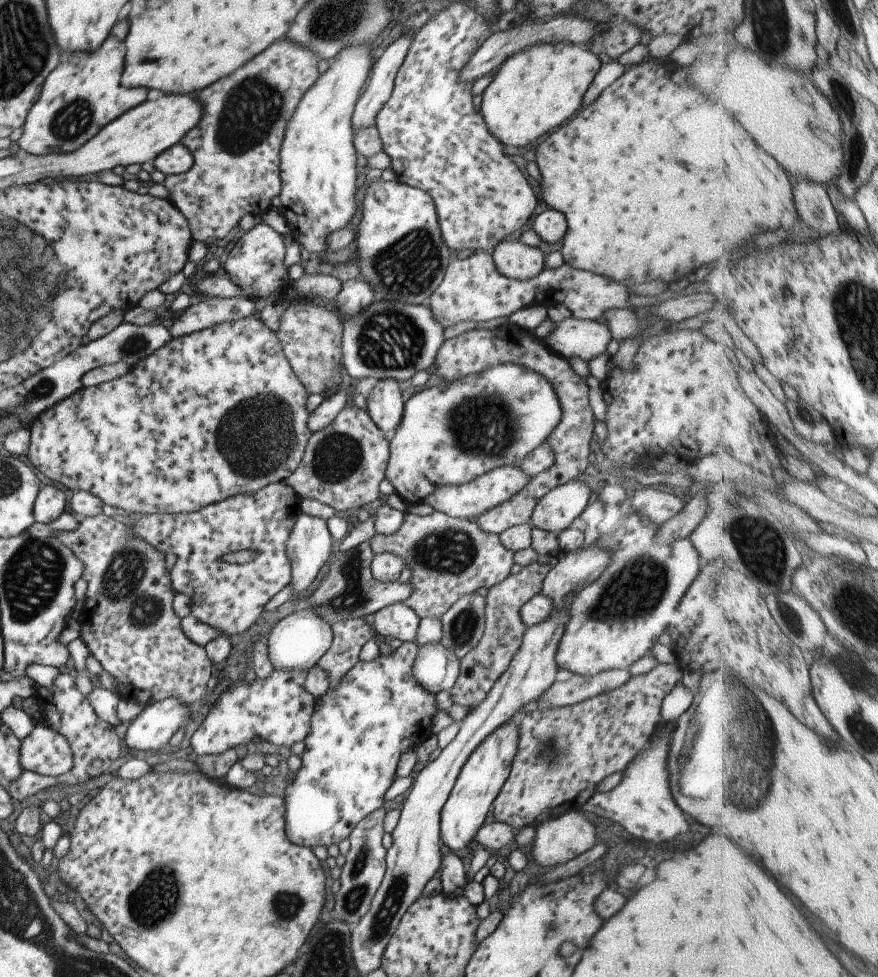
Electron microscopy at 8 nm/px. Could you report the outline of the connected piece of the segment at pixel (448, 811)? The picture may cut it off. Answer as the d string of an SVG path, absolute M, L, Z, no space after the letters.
M518 720L509 721L474 750L441 813L440 839L452 852L468 848L481 827L491 819L493 805L509 778L518 745Z

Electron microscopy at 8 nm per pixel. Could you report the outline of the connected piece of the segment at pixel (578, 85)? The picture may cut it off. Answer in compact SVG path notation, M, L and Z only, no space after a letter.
M538 44L536 48L522 50L518 54L512 54L506 58L500 68L494 72L493 80L483 91L482 106L480 114L486 124L489 133L495 136L504 146L514 146L514 148L526 148L539 144L542 136L566 120L570 120L580 108L582 108L582 98L590 86L594 76L602 66L602 56L599 52L591 50L588 45L576 44Z

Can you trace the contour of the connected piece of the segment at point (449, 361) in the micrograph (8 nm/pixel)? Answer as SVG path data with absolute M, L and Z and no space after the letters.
M503 323L499 328L494 330L490 328L482 328L482 330L468 330L462 336L445 340L438 350L438 356L434 360L436 366L436 375L444 378L448 382L460 380L465 376L478 374L486 371L494 366L504 363L514 363L525 366L530 370L534 370L541 374L552 384L560 406L562 406L562 418L558 422L558 426L554 426L552 434L544 440L548 442L548 446L552 448L552 456L554 462L548 470L536 474L530 478L530 482L510 500L486 510L484 514L480 514L477 518L478 526L484 532L492 532L499 535L510 526L531 522L534 506L540 502L540 498L552 488L566 484L566 482L576 479L586 470L589 465L588 457L590 456L590 442L592 434L594 434L594 413L588 402L588 386L586 381L580 377L572 369L566 358L558 356L556 352L552 352L544 342L532 334L528 334L526 330L513 326L512 324Z

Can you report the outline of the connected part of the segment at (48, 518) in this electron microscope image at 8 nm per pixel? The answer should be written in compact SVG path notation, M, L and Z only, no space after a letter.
M52 484L40 487L38 498L34 503L34 518L36 523L50 524L65 513L66 494Z

